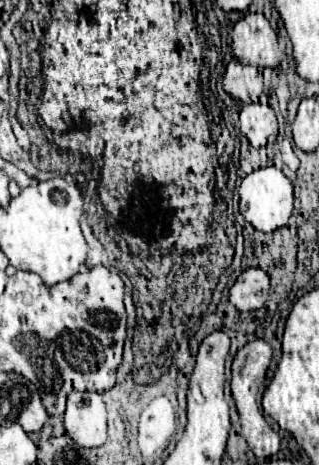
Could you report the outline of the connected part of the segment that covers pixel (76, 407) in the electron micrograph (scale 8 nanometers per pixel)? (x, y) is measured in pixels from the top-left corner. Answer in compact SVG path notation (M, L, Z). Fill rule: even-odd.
M73 391L65 411L67 435L79 447L99 447L107 439L107 413L99 393Z

